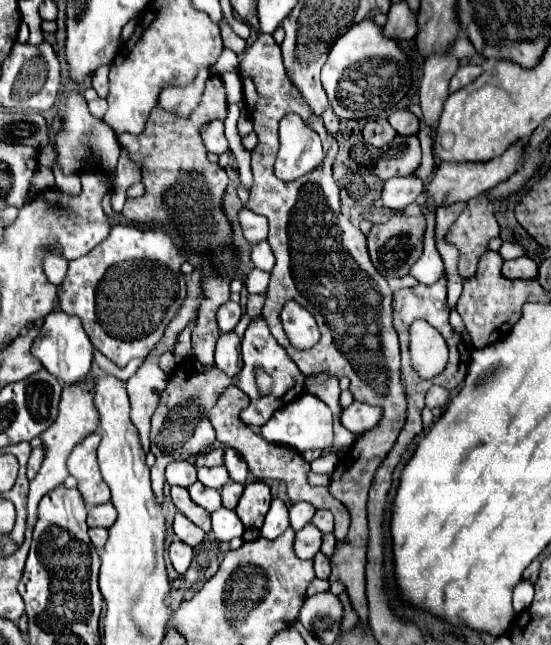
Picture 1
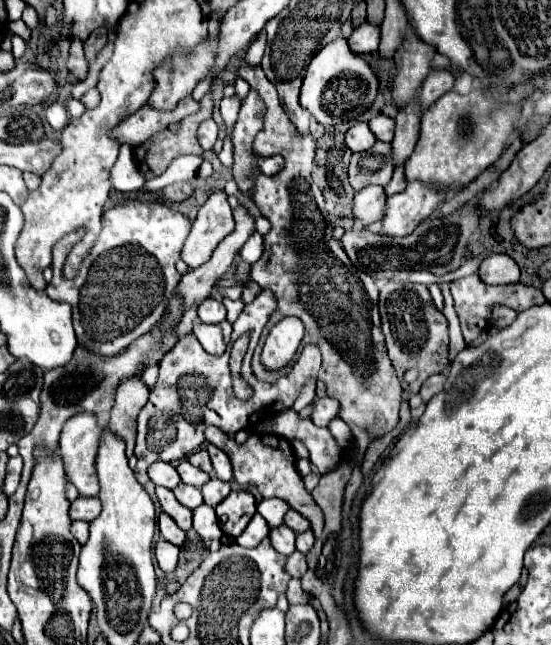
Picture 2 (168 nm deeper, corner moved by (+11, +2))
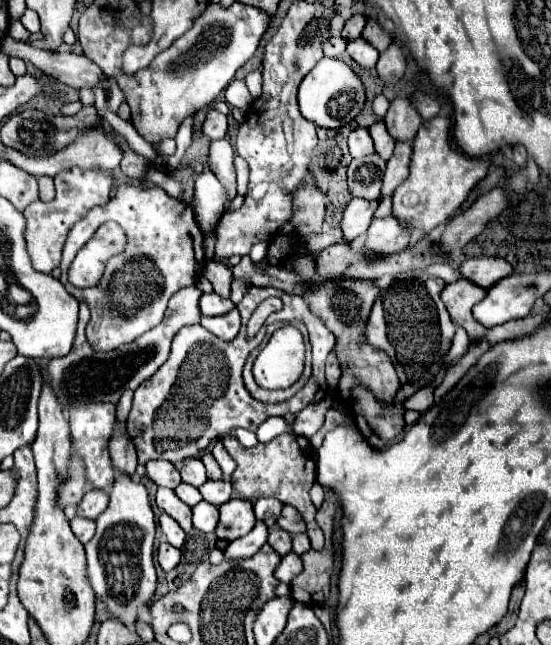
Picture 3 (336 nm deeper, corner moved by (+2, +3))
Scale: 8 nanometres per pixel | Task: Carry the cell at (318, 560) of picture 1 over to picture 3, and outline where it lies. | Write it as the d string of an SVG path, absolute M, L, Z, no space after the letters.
M288 553L282 557L278 569L274 571L274 577L282 583L290 583L298 573L302 571L302 561L300 561L300 555L296 553Z

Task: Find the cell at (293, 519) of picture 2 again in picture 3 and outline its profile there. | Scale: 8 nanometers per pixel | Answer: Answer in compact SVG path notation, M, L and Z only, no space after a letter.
M284 505L282 507L282 515L278 517L276 525L284 531L288 531L290 535L292 533L304 533L306 531L306 525L302 521L302 515L298 513L298 509L294 509L292 505Z

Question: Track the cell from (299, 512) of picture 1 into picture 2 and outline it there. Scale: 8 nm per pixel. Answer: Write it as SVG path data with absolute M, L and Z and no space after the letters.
M269 498L269 500L263 500L257 504L257 512L267 520L269 528L281 526L287 510L289 510L289 504L283 500L277 500L277 498Z

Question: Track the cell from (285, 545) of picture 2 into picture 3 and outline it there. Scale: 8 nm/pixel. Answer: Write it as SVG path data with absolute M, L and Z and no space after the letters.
M274 527L270 533L268 533L268 545L278 553L278 555L286 555L290 553L290 533L282 533L282 529Z

